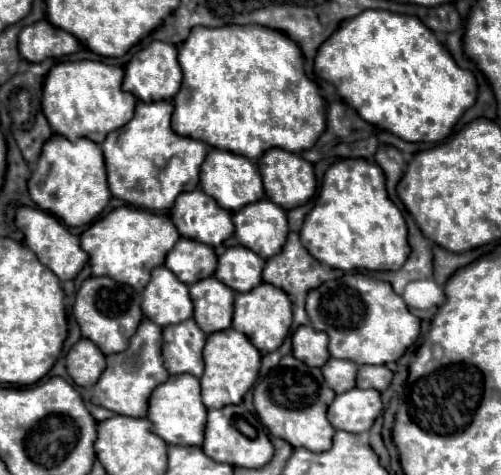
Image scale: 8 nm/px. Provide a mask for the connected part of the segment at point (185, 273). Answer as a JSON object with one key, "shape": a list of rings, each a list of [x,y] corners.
{"shape":[[[179,238],[173,250],[167,254],[165,266],[185,284],[193,284],[201,278],[213,276],[217,268],[217,256],[211,246],[193,238]]]}

